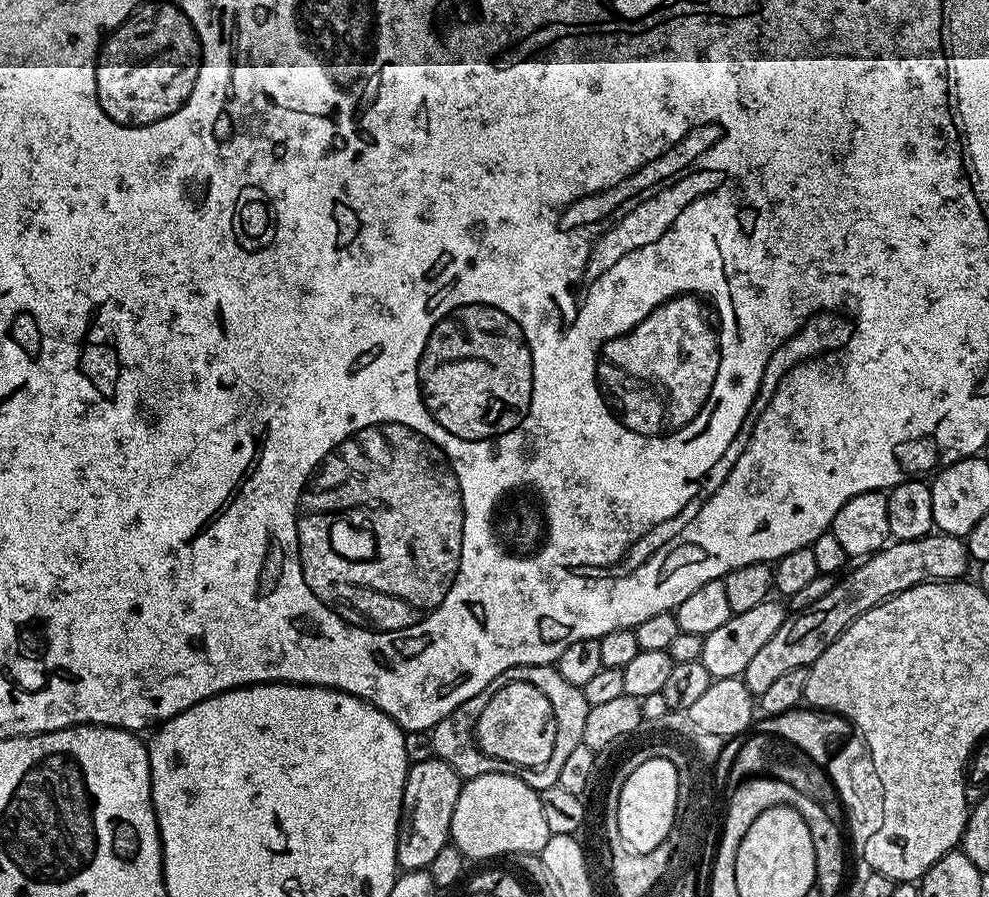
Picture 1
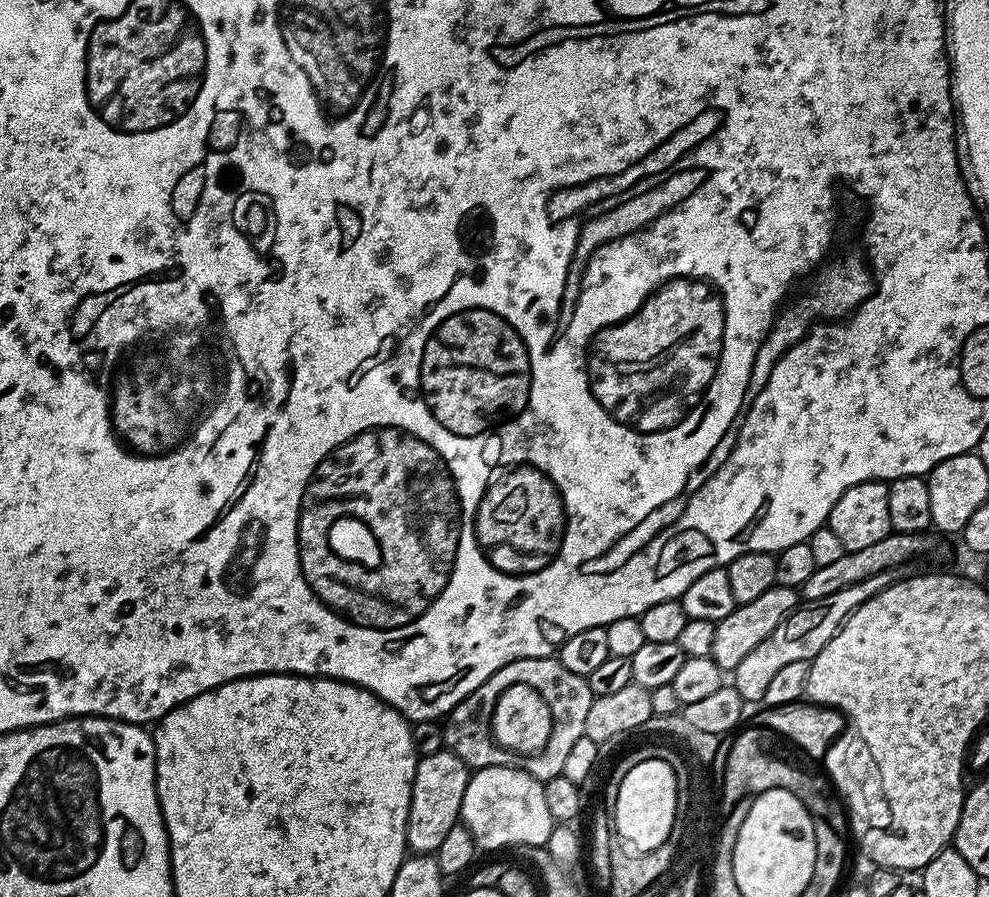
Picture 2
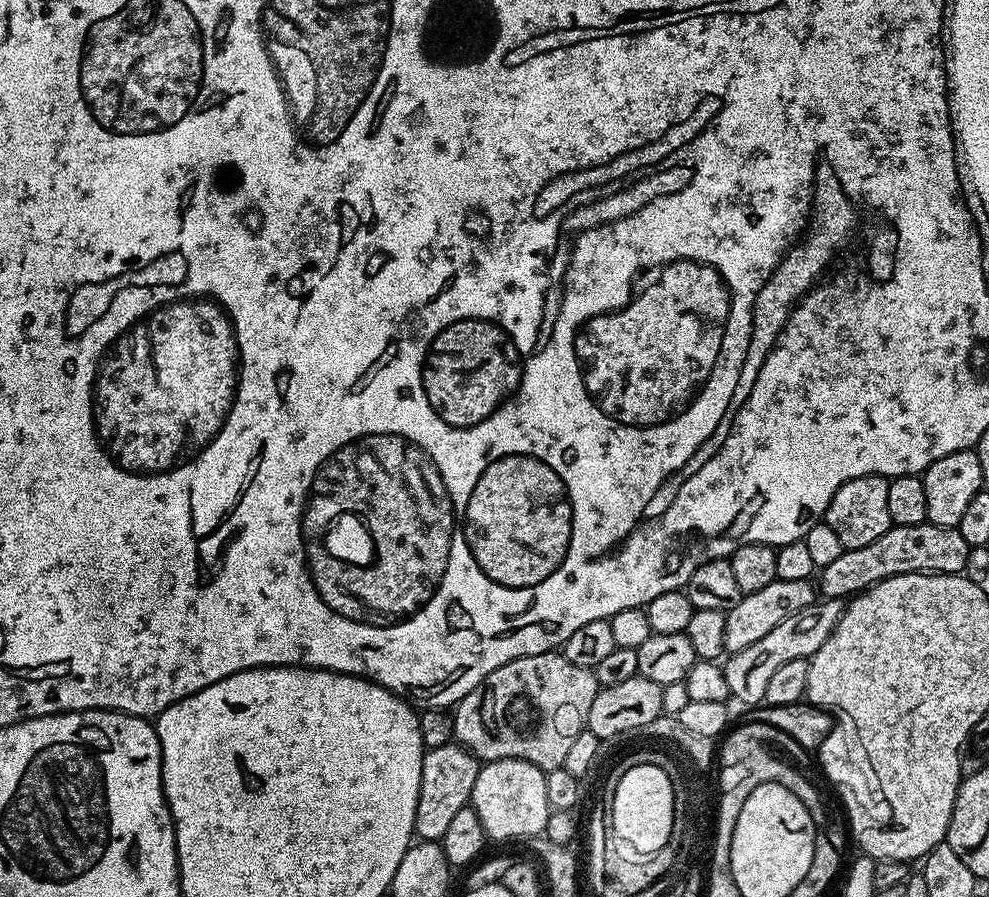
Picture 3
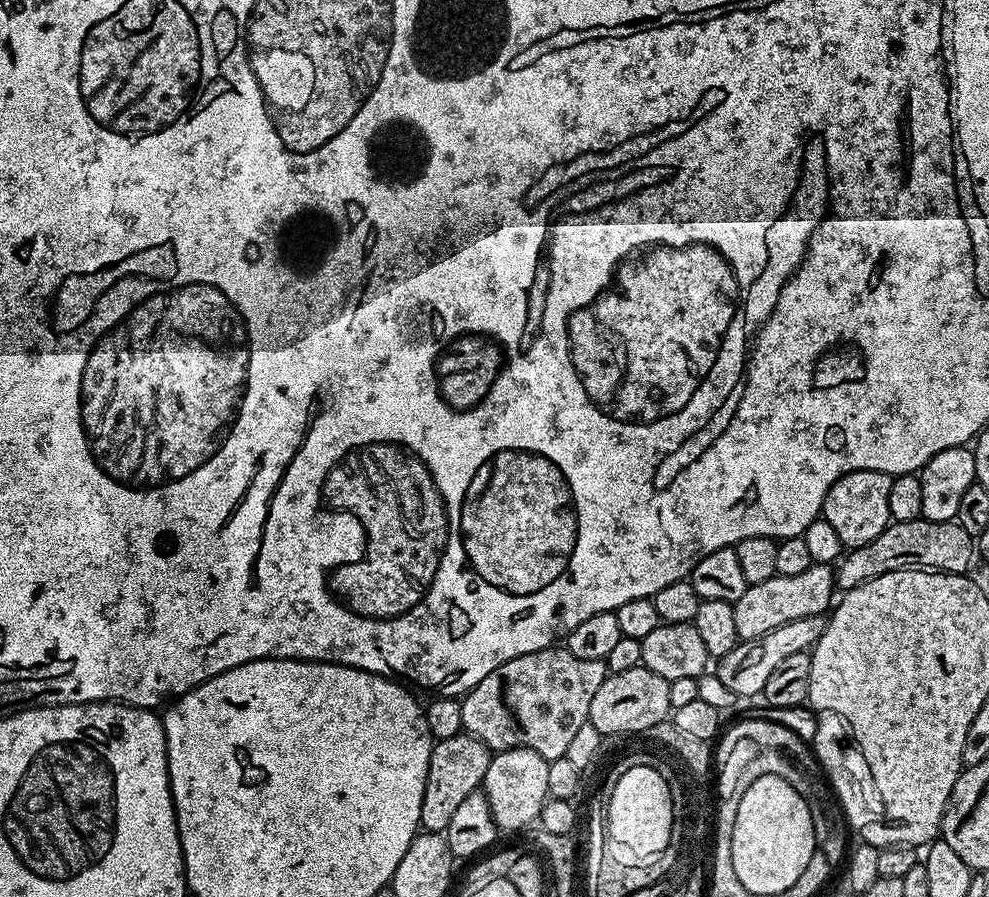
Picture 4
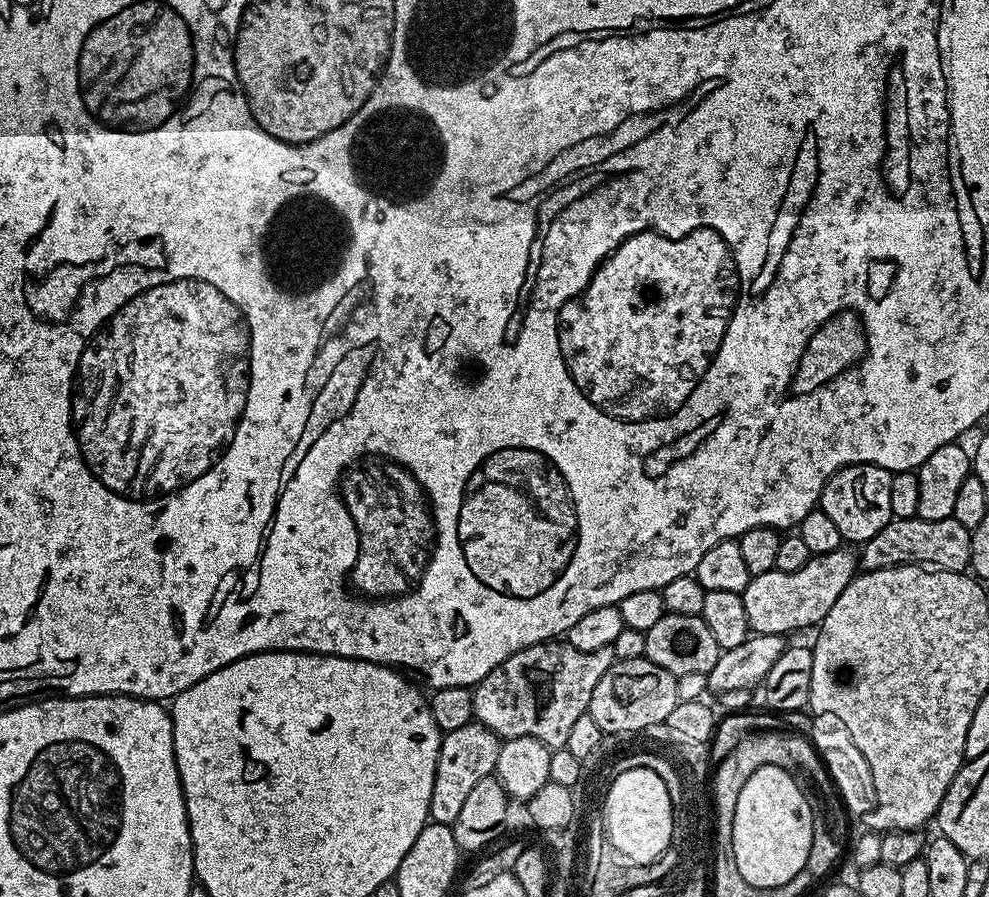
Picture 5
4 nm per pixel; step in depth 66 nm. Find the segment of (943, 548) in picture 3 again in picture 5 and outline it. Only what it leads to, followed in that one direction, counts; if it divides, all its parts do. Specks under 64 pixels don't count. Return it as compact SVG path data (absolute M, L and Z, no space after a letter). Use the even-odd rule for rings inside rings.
M917 515L905 520L894 518L859 549L858 564L866 572L891 568L893 564L919 564L933 570L964 572L970 562L971 537L971 528L951 518L923 520Z

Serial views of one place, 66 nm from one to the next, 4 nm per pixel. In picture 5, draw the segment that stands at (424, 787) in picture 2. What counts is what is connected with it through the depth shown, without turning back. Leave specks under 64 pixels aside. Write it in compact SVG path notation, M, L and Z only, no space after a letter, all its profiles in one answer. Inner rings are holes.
M479 722L458 726L458 730L443 733L438 766L434 770L434 790L430 790L428 815L431 823L452 825L456 821L470 790L474 790L482 778L495 773L501 743L501 737Z

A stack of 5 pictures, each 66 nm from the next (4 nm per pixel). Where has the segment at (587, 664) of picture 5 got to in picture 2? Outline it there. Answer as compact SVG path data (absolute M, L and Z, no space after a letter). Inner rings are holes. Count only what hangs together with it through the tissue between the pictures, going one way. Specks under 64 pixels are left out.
M555 655L543 656L542 658L522 658L502 666L478 690L471 692L457 708L453 708L450 713L452 720L452 732L456 735L456 740L468 744L472 748L481 748L488 752L494 748L494 741L490 735L492 726L492 708L496 705L496 697L500 696L510 686L530 686L546 702L552 715L552 729L550 738L546 746L542 746L539 754L533 755L530 762L527 761L526 767L537 780L543 782L561 775L566 766L566 757L570 755L570 749L578 738L585 736L584 727L586 726L586 714L590 714L590 706L594 699L587 679L574 670L568 670L562 666L562 662Z

